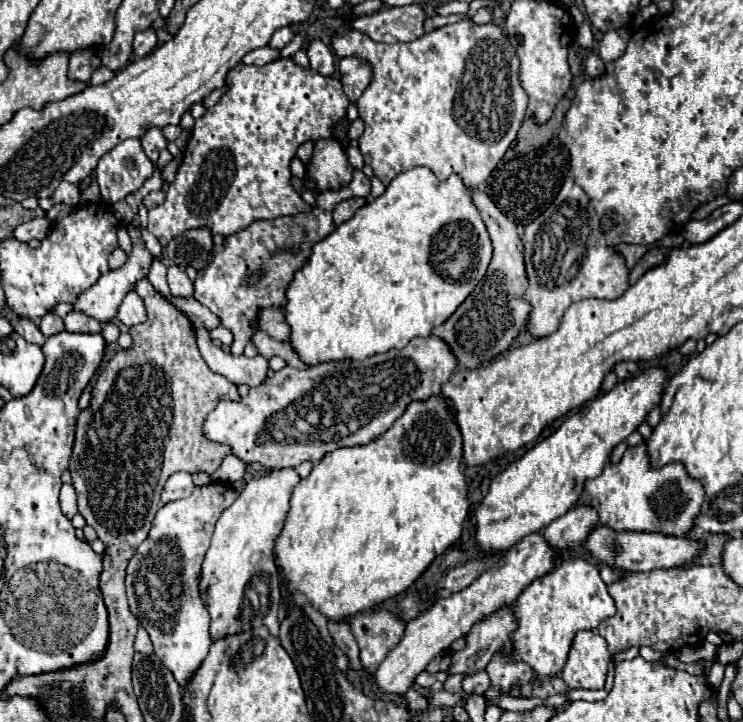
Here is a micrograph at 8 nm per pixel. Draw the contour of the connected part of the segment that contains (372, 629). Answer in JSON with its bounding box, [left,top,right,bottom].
[350,611,404,679]

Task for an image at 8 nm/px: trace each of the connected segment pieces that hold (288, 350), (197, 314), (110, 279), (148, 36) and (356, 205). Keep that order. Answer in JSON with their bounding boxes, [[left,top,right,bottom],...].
[[252,331,306,369],[168,297,218,329],[74,223,154,323],[134,29,156,57],[334,197,366,225]]

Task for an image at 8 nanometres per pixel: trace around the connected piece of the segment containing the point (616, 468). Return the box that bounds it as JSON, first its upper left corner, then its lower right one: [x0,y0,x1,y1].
[582,443,704,535]

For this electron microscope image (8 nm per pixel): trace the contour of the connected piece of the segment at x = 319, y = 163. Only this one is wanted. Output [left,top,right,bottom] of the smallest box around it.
[308,139,354,191]

